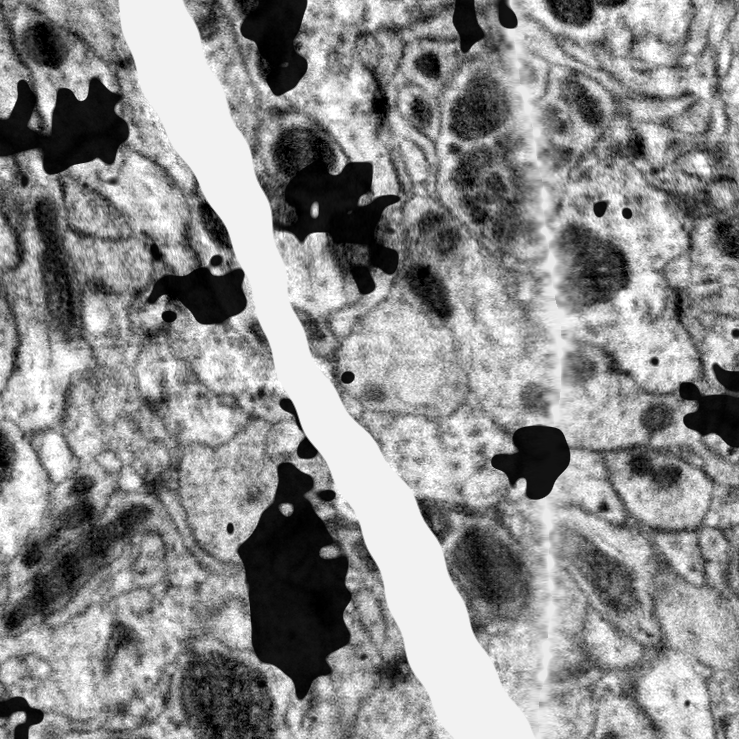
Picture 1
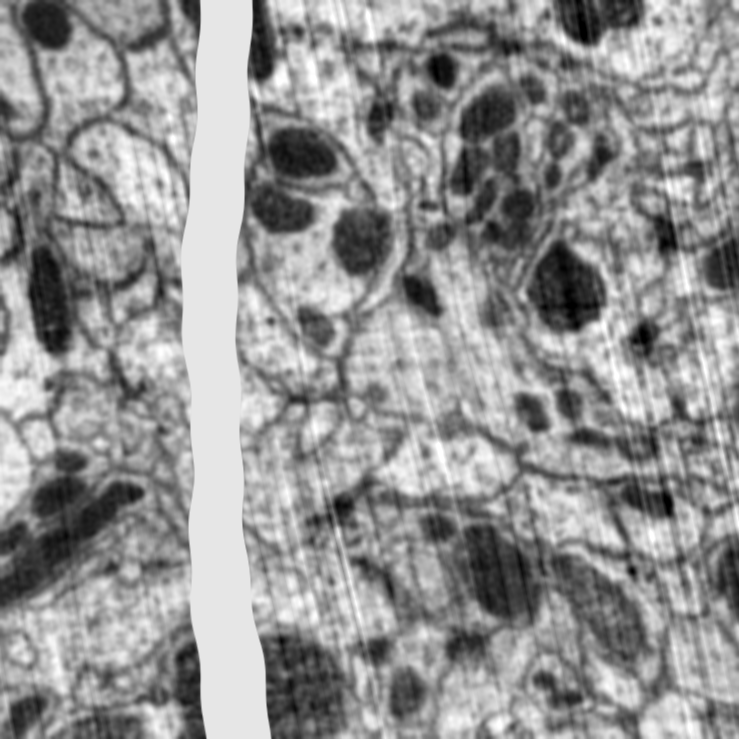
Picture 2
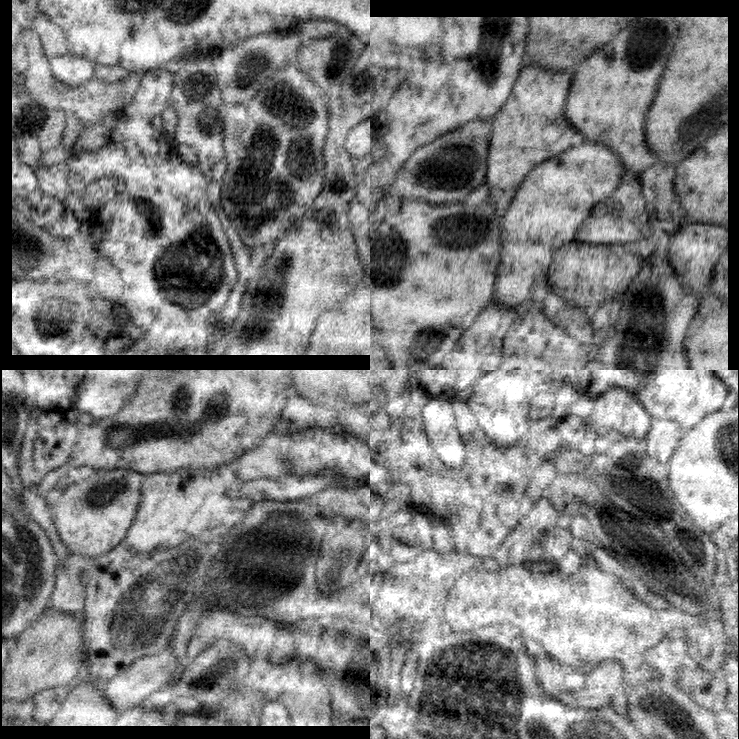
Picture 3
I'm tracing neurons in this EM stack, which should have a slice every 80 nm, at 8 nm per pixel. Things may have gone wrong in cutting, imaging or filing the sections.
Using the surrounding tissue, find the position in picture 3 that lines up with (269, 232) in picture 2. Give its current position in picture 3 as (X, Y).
(484, 248)

